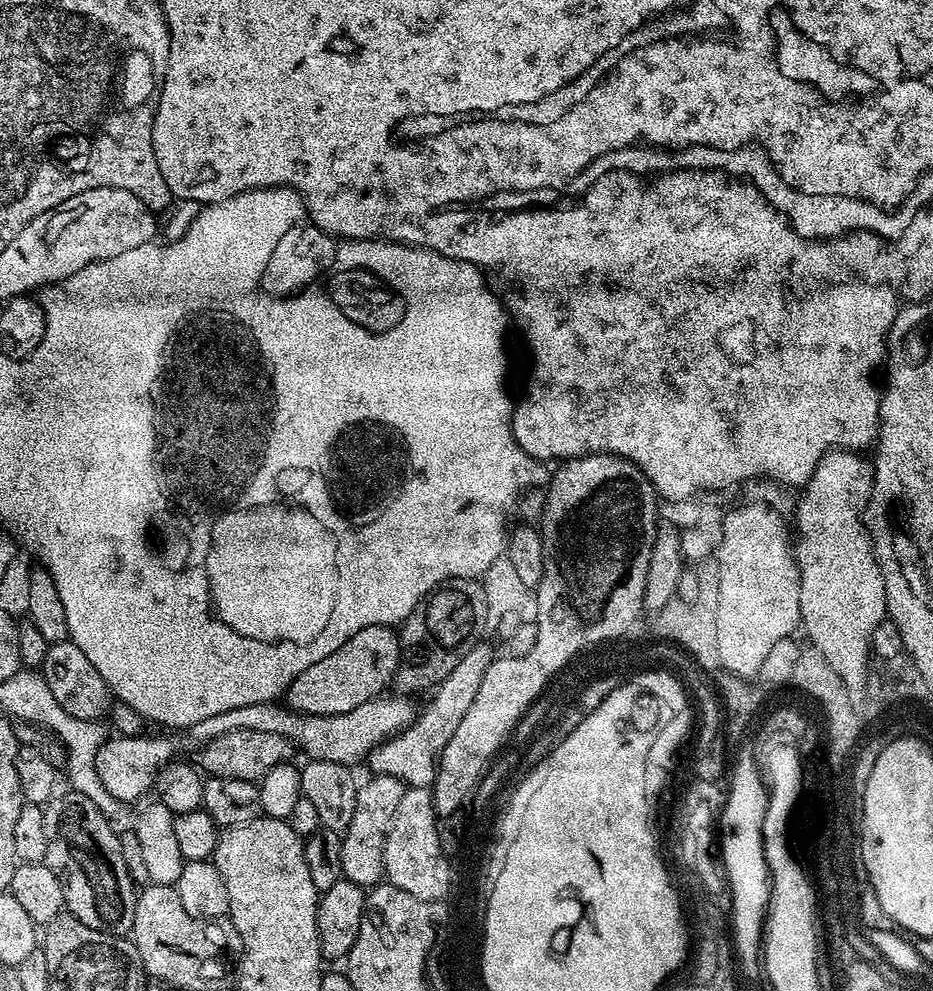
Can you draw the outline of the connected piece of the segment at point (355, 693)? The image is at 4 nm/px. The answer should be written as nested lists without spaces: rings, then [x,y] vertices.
[[[387,624],[366,626],[366,630],[358,630],[354,638],[338,646],[334,654],[322,658],[322,662],[314,662],[314,666],[302,670],[302,674],[294,678],[286,693],[287,707],[311,716],[346,714],[354,710],[354,706],[362,706],[362,702],[370,702],[381,695],[387,689],[384,687],[395,681],[398,665],[400,637],[397,629]]]

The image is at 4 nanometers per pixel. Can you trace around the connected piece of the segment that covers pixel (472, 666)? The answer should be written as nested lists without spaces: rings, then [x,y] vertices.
[[[481,642],[450,670],[450,674],[441,684],[437,684],[431,693],[432,701],[425,708],[419,709],[418,715],[404,731],[392,736],[385,744],[380,744],[373,750],[372,755],[366,761],[369,773],[378,776],[394,776],[404,781],[408,788],[431,789],[436,781],[436,775],[440,769],[442,750],[446,750],[446,742],[458,730],[462,723],[462,717],[466,710],[474,703],[475,696],[482,686],[482,678],[486,678],[486,670],[490,670],[494,653],[488,642]]]

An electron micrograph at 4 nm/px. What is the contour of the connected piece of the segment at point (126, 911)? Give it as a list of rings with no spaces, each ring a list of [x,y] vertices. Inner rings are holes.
[[[73,790],[66,792],[65,796],[61,794],[52,796],[51,800],[43,805],[46,826],[46,854],[43,863],[48,864],[50,870],[54,870],[54,874],[62,882],[64,907],[71,915],[78,917],[86,926],[90,926],[90,930],[98,930],[107,936],[127,937],[132,931],[134,922],[138,886],[130,878],[130,870],[126,870],[119,835],[90,799]]]

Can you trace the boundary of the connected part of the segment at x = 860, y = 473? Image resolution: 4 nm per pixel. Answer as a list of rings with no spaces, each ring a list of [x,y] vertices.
[[[829,450],[818,462],[814,474],[803,485],[796,504],[794,551],[800,570],[800,624],[808,631],[807,639],[825,652],[835,668],[840,668],[855,686],[864,669],[870,666],[870,653],[876,632],[885,623],[888,610],[882,570],[872,549],[872,539],[864,526],[862,509],[872,489],[873,465],[852,450]]]

